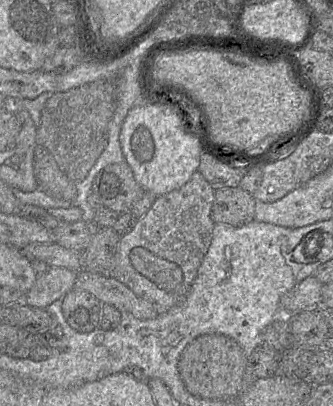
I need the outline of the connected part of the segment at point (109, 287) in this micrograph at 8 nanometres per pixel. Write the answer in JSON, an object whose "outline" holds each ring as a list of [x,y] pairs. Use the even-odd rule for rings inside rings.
{"outline":[[[80,270],[77,272],[74,287],[89,292],[103,304],[126,311],[137,319],[149,320],[158,315],[149,302],[137,297],[127,286],[113,277]]]}

